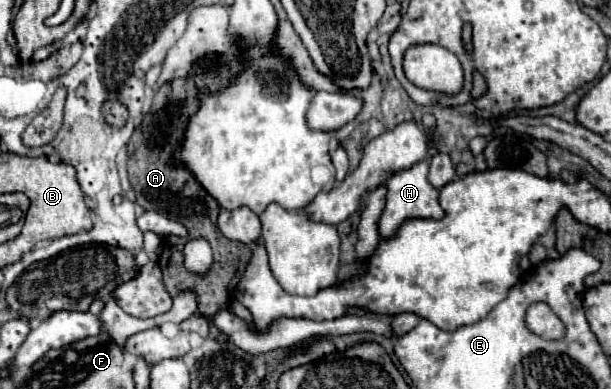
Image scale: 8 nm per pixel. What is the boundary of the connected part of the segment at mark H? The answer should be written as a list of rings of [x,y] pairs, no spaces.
[[[419,161],[419,165],[413,165],[411,169],[403,169],[403,173],[393,173],[387,179],[387,197],[385,197],[385,209],[379,219],[379,235],[381,239],[389,239],[397,233],[399,225],[407,219],[441,219],[445,211],[439,205],[439,191],[427,181],[429,173],[429,161]]]

